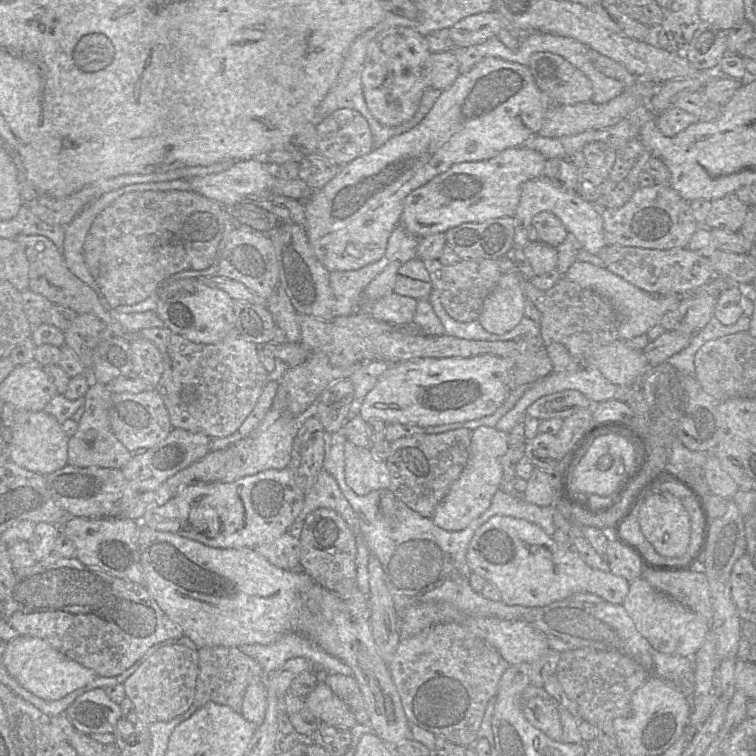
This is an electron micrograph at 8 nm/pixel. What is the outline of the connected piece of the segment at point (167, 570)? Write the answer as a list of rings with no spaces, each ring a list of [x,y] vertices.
[[[140,525],[138,544],[143,586],[168,618],[178,624],[184,636],[191,639],[198,648],[240,648],[245,645],[269,645],[276,642],[282,635],[294,631],[298,597],[314,581],[302,569],[284,570],[271,564],[254,548],[213,548],[145,525]]]

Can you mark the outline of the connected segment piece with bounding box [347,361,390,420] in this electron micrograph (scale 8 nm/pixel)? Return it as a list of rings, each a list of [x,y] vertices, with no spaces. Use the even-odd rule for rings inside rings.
[[[368,361],[359,364],[350,376],[354,386],[354,398],[351,403],[347,420],[359,415],[366,395],[375,387],[380,376],[389,368],[385,361]]]

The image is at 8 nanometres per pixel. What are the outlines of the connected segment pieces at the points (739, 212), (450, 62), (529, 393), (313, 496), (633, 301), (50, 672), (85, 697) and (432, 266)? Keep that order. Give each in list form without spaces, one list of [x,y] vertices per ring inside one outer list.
[[[736,194],[727,195],[713,201],[713,208],[706,218],[705,227],[738,232],[749,209],[750,207],[741,202]]]
[[[451,51],[431,52],[426,62],[429,87],[445,90],[461,74],[459,62]]]
[[[581,366],[580,368],[568,372],[552,372],[532,384],[532,386],[522,395],[514,407],[508,411],[495,425],[499,431],[508,433],[519,422],[524,423],[524,436],[526,441],[533,439],[538,434],[540,420],[526,415],[527,408],[539,398],[553,393],[574,389],[583,393],[594,404],[614,399],[618,396],[620,387],[607,380],[599,369],[595,366]]]
[[[322,469],[315,484],[305,496],[304,508],[297,519],[303,522],[311,512],[325,507],[337,512],[350,526],[353,532],[360,536],[359,519],[350,503],[340,490],[335,478]]]
[[[575,260],[562,277],[579,284],[583,288],[591,289],[608,299],[619,317],[619,339],[626,341],[647,334],[652,327],[660,324],[661,318],[668,310],[677,309],[682,296],[685,296],[679,294],[650,294],[627,282],[606,267],[598,267],[580,260]]]
[[[20,635],[6,644],[3,664],[28,691],[45,700],[56,700],[85,686],[98,676],[93,670],[71,660],[38,637]]]
[[[94,688],[79,695],[65,711],[72,726],[83,733],[113,733],[115,724],[121,718],[120,705],[112,701],[103,688]]]
[[[438,259],[424,260],[423,263],[444,310],[459,322],[477,320],[485,299],[502,276],[498,260],[494,259],[460,260],[453,265],[443,265]]]

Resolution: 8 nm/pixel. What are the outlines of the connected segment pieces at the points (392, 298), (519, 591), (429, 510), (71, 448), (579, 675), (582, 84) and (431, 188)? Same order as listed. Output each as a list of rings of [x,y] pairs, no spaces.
[[[390,293],[367,305],[360,312],[368,312],[374,319],[398,328],[410,327],[417,307],[416,299]]]
[[[495,515],[472,537],[467,562],[472,572],[494,584],[506,605],[543,607],[577,593],[592,593],[612,604],[622,604],[630,583],[609,571],[589,567],[574,549],[560,547],[536,524]]]
[[[458,428],[439,434],[417,434],[391,442],[386,461],[391,491],[399,500],[420,515],[431,518],[459,478],[469,458],[472,430]]]
[[[92,381],[84,395],[84,413],[78,421],[78,429],[68,442],[67,464],[78,467],[97,466],[122,469],[132,454],[113,433],[109,420],[112,393],[103,384]]]
[[[578,648],[560,653],[555,676],[567,697],[577,703],[581,718],[596,724],[631,715],[632,694],[650,678],[635,660],[616,651]]]
[[[536,52],[530,57],[529,68],[537,86],[549,97],[553,106],[591,101],[593,89],[590,80],[563,57],[550,52]]]
[[[518,146],[488,160],[454,164],[405,198],[400,224],[409,233],[423,238],[464,223],[512,217],[520,201],[522,184],[544,177],[546,161],[541,153]]]

